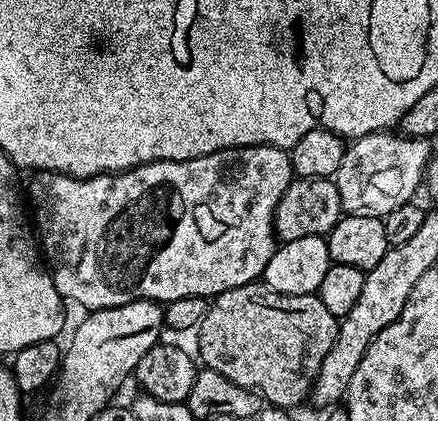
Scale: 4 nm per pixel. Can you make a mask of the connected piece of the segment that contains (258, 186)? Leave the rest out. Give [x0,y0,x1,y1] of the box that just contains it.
[29,145,295,311]

